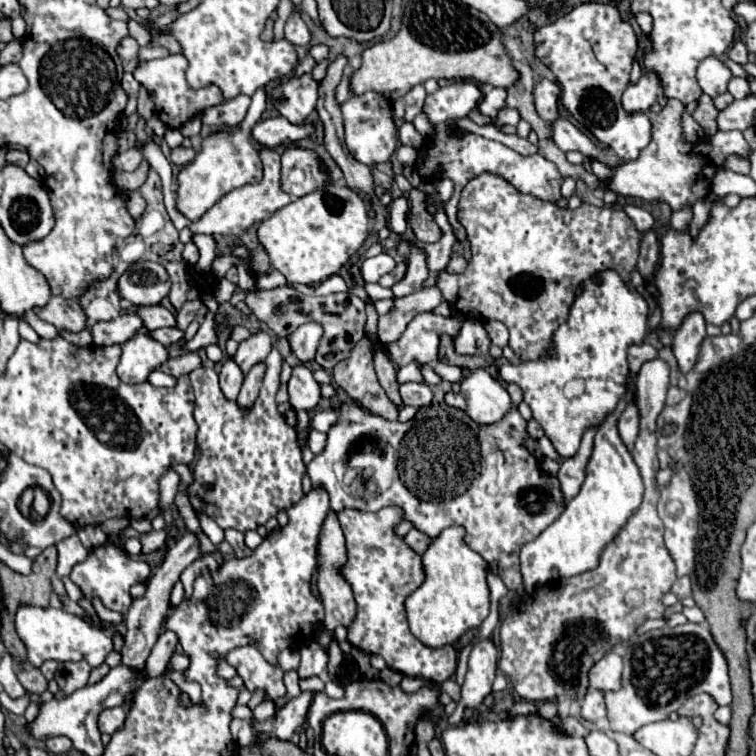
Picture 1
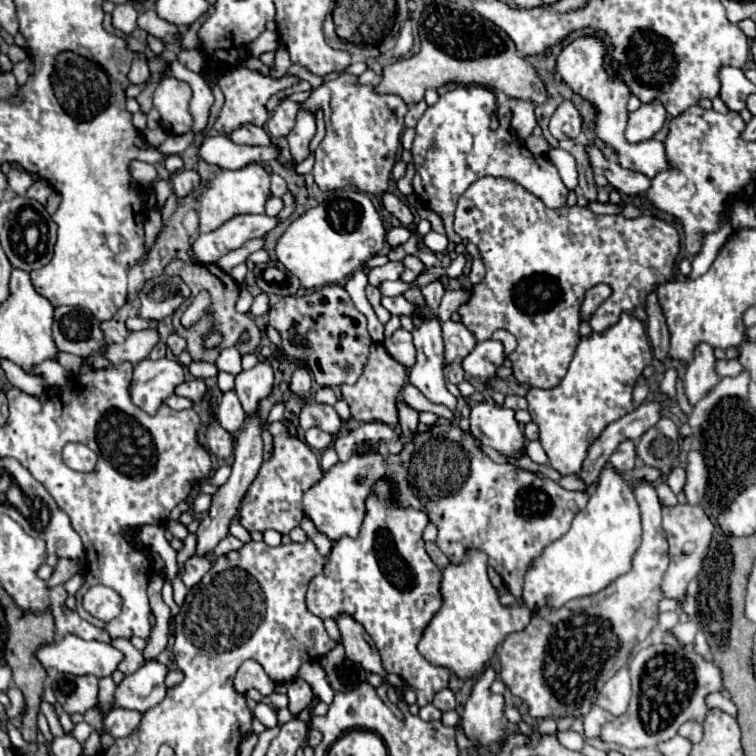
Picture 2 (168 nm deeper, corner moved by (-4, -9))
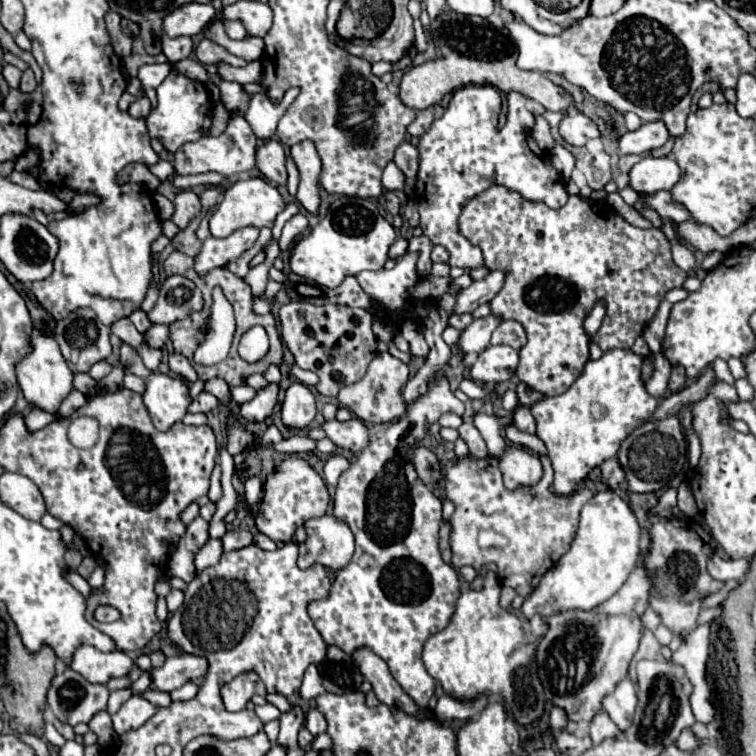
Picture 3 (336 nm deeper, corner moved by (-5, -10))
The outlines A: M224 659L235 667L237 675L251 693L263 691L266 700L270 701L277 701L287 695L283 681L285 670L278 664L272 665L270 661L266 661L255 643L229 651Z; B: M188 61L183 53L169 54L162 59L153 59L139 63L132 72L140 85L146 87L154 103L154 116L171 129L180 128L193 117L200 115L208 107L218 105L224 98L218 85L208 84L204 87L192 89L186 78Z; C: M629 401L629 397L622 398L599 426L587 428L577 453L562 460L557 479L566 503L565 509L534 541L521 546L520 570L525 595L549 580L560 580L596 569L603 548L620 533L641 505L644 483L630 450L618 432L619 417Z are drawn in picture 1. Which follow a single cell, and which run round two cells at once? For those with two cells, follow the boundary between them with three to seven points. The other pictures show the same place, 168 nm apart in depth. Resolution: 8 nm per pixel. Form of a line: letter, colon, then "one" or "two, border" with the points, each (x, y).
A: one
B: one
C: two, border (596, 426), (592, 449), (584, 468), (584, 478), (578, 491), (566, 503)

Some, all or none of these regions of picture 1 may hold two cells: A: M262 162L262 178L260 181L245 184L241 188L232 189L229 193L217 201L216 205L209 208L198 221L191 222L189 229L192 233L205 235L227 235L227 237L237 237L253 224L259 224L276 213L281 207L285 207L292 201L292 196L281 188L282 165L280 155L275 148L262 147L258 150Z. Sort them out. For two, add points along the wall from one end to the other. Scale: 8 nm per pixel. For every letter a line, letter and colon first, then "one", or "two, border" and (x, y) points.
A: one

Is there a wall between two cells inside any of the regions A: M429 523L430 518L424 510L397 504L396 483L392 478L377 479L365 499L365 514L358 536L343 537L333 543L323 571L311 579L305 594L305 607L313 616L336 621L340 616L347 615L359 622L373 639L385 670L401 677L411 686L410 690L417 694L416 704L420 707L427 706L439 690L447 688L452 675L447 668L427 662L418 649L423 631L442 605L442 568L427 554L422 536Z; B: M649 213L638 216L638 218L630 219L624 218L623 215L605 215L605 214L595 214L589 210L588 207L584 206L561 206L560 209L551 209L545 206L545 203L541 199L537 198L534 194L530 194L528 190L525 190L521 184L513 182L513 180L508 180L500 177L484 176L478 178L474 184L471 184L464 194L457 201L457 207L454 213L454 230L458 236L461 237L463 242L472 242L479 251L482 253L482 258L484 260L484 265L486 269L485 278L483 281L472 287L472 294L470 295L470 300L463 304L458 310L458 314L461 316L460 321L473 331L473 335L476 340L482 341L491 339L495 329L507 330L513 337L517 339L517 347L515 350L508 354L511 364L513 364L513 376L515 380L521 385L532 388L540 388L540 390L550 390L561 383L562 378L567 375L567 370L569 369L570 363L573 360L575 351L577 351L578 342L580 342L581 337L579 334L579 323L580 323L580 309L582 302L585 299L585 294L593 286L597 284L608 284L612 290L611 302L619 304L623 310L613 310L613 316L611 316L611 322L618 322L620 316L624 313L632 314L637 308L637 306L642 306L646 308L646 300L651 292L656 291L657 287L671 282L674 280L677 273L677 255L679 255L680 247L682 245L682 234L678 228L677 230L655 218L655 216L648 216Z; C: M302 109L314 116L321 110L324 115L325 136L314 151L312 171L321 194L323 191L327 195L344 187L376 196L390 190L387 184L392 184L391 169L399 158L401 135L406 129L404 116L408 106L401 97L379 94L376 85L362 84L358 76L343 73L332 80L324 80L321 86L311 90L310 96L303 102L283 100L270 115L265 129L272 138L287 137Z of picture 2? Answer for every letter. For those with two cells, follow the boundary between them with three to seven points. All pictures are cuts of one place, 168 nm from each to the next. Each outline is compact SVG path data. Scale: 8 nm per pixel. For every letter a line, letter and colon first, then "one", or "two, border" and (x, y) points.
A: one
B: one
C: one

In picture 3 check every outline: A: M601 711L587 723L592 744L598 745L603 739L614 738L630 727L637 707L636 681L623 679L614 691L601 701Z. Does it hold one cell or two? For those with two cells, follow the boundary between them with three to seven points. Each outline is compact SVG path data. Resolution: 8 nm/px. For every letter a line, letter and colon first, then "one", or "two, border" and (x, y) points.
A: two, border (601, 710), (609, 716), (620, 732)

